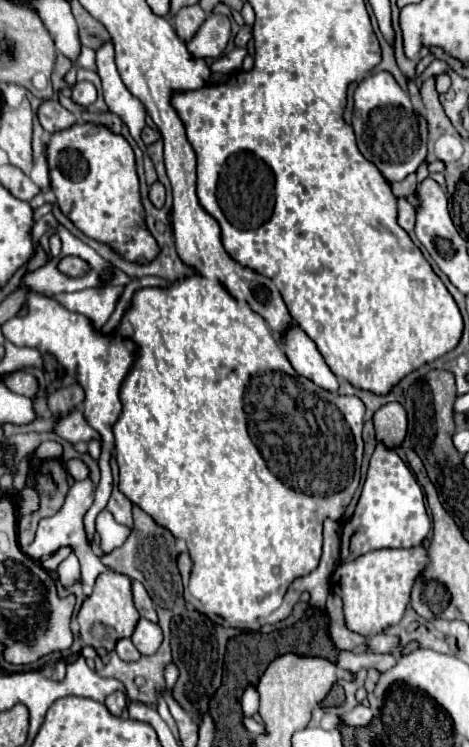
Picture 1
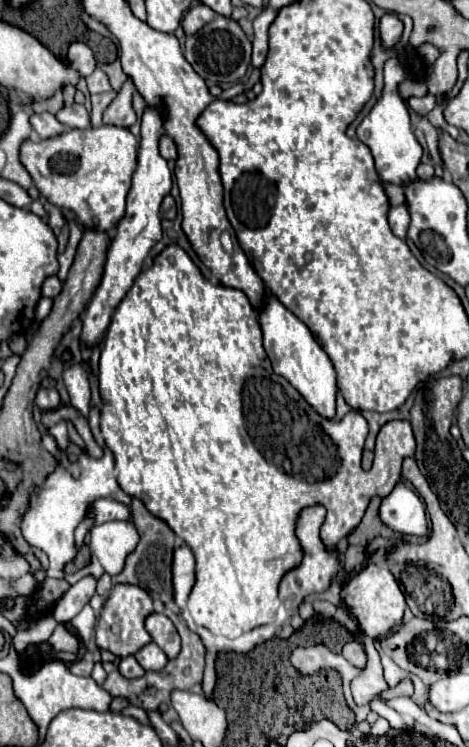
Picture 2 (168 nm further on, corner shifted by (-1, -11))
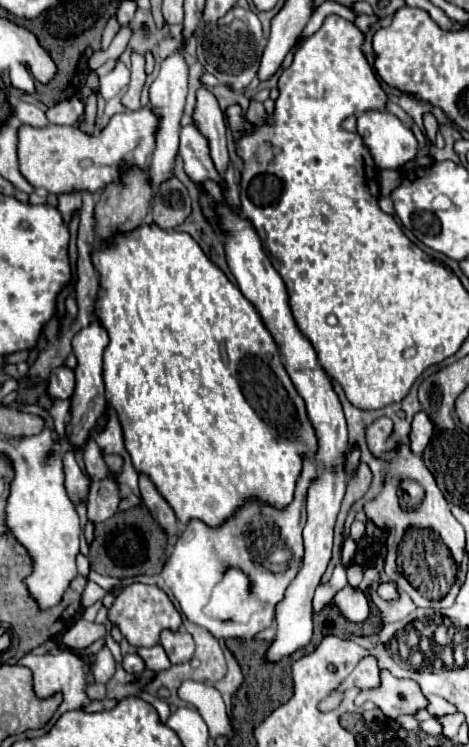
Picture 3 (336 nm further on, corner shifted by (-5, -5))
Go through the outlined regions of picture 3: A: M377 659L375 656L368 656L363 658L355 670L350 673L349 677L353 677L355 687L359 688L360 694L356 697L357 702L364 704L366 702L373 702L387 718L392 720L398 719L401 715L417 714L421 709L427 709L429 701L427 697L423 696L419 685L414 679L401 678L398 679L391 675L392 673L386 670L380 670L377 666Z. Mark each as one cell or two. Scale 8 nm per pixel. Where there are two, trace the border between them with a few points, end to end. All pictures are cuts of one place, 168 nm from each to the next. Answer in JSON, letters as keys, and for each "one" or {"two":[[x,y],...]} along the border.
{"A":{"two":[[380,670],[380,682],[378,685],[373,688],[360,690]]}}

